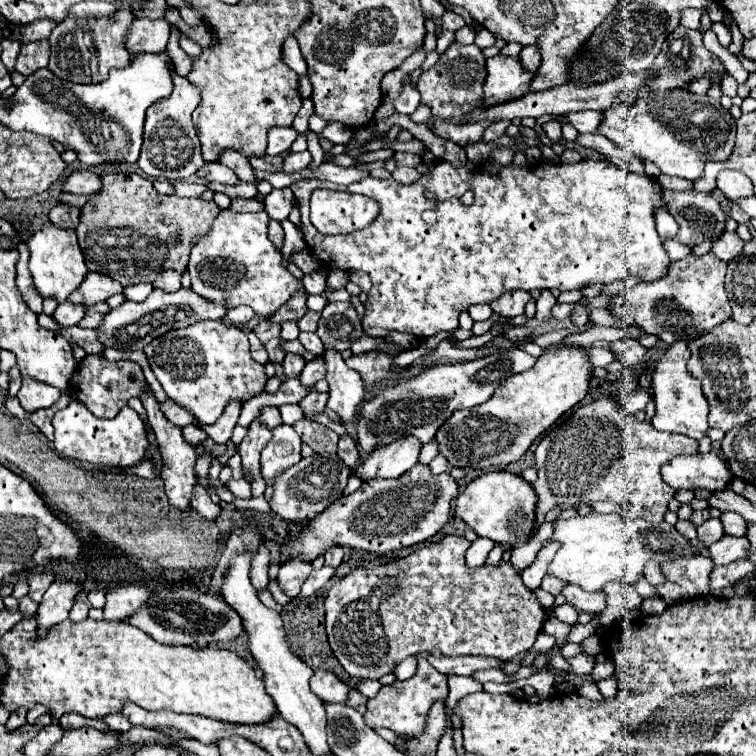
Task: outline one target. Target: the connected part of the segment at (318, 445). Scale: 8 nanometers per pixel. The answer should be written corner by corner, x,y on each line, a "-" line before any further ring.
302,418
294,424
294,430
300,434
302,442
308,444
316,454
336,454
338,434
332,432
330,428
308,418

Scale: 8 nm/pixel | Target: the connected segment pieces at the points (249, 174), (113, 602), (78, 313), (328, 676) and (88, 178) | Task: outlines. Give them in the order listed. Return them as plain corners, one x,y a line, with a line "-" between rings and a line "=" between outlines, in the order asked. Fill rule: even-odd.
224,154
224,158
220,158
220,164
228,166
230,170
234,170
234,174
242,182
258,182
258,178
256,178
250,162
242,154
=
126,584
106,594
104,618
122,620
124,616
136,612
148,598
150,588
146,584
=
62,302
58,304
56,312
52,314
52,318
56,320
56,324
60,326
76,326
80,322
80,318
84,316
84,306
80,304
72,304
72,302
=
316,670
314,676
310,678
310,688
320,700
338,702
338,704
344,704
346,696
350,692
350,686
346,686
346,682
342,682
330,670
=
78,170
72,172
66,178
66,184
62,184
62,192
66,194
94,194
96,190
100,190
100,176
88,170

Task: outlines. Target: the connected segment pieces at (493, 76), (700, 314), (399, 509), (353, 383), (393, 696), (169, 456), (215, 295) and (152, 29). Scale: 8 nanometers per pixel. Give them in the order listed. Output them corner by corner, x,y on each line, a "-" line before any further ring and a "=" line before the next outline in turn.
498,54
486,62
488,78
484,84
488,104
504,104
530,92
534,72
526,70
518,56
=
712,252
704,256
688,254
686,258
672,262
668,276
660,282
640,282
634,288
622,290
612,298
608,312
618,320
634,318
634,324
638,324
644,332
656,334
668,344
676,340
688,340
696,334
696,330
700,330
704,336
732,316
730,300
724,290
724,276
726,264
=
426,464
412,466
406,474
394,480
368,480
354,494
342,496
322,514
312,518
298,536
286,538
280,544
280,558
272,564
282,564
292,558
312,562
330,546
346,546
376,554
394,552
432,538
450,516
450,500
458,494
458,484
448,472
434,476
=
324,350
326,380
330,384
328,408
332,408
342,422
354,422
360,404
364,402
364,382
356,370
350,370
338,350
=
420,658
418,670
410,680
404,680
404,682
396,680
390,686
382,686
380,692
368,700
364,720
372,728
384,726
384,728
390,728
402,736
420,734
420,730
424,730
424,722
426,722
432,702
446,698
446,696
448,696
448,678
444,674
438,674
424,658
=
148,392
144,394
142,398
142,404
148,412
148,420
150,420
150,426
154,430
154,436
158,440
158,448
160,448
160,454
162,454
162,462
164,462
164,468
160,472
162,480
164,480
164,488
166,488
166,496
168,500
172,502
172,506
176,506
178,510
186,510
188,504
190,504
190,498
192,498
192,490
194,490
194,484
196,484
196,476
194,476
194,466
196,466
196,452
194,452
194,446
188,444
184,438
182,438
182,430
178,426
172,426
164,414
160,414
160,404
156,402
154,394
=
224,210
214,218
212,230
200,238
200,242
192,248
190,262
188,262
188,272
192,278
192,290
200,294
202,298
208,298
210,302
224,302
228,308
236,306
252,306
256,314
260,316
270,316
274,314
280,306
284,306
300,288
302,282
296,280
284,266
282,266
282,256
274,248
274,244
268,240
266,228
268,228
268,214
266,210
262,212
246,212
238,214
232,210
=
136,18
126,34
124,46
130,54
164,52
168,38
170,38
170,24
164,18
160,20

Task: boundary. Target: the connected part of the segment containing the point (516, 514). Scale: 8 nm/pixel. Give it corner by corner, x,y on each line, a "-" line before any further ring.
484,472
466,484
456,498
456,514
478,534
490,538
496,544
524,544
534,534
532,514
536,504
536,492
528,482
510,472

